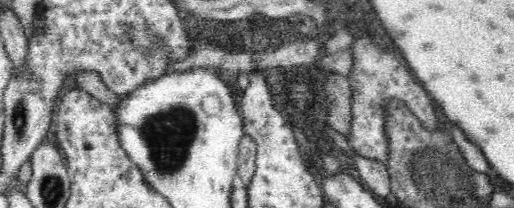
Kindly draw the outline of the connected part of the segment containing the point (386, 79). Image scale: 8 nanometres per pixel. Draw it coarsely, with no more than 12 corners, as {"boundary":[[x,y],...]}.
{"boundary":[[354,38],[347,75],[357,158],[387,165],[381,109],[401,99],[427,129],[431,98],[398,57]]}

